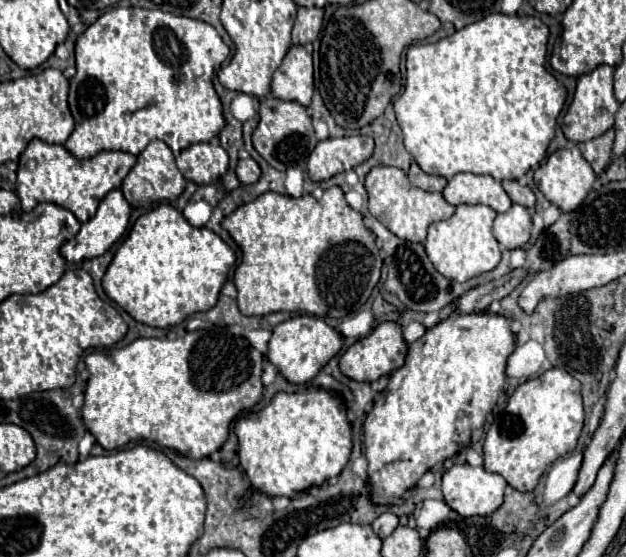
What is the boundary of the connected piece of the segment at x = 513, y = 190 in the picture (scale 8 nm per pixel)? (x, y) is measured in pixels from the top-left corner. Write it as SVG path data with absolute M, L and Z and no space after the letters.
M504 180L502 186L514 204L520 204L526 208L534 206L534 192L528 186L520 186L516 180Z

